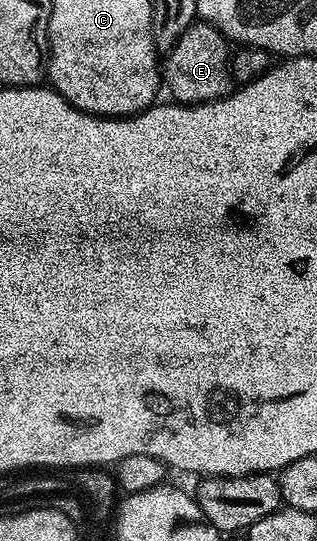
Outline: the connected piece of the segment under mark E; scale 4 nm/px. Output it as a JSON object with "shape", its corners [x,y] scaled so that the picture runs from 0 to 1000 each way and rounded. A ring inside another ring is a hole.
{"shape":[[[609,43],[514,111],[514,155],[562,192],[647,192],[729,168],[729,81],[675,48]]]}

